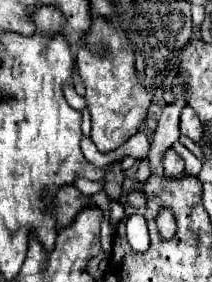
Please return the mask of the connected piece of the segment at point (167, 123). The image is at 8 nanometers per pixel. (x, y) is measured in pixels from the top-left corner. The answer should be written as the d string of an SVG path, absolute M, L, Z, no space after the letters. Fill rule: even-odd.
M174 84L172 86L174 94L176 94L176 102L168 104L158 120L156 132L152 136L152 146L148 152L148 160L150 160L150 172L152 174L164 174L162 168L162 156L164 152L168 152L168 148L172 148L172 144L180 138L180 128L178 128L178 118L180 118L180 110L186 106L184 102L184 90Z

